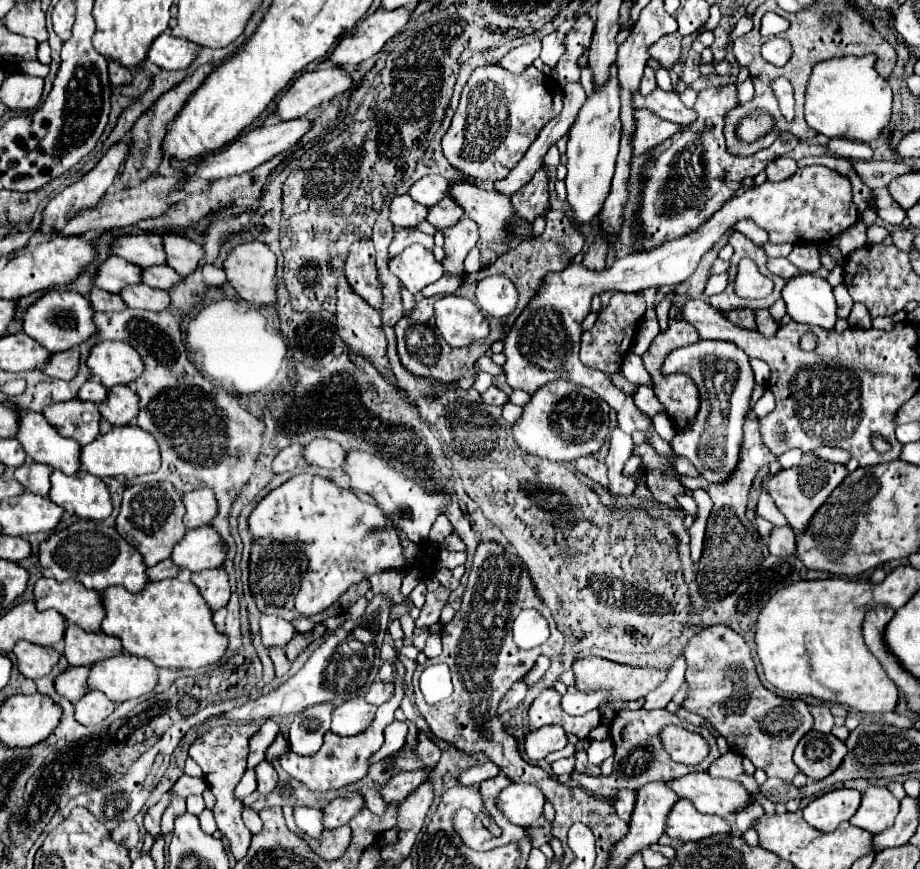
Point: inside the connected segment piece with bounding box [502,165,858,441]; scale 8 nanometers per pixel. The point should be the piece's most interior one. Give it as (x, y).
(815, 204)

